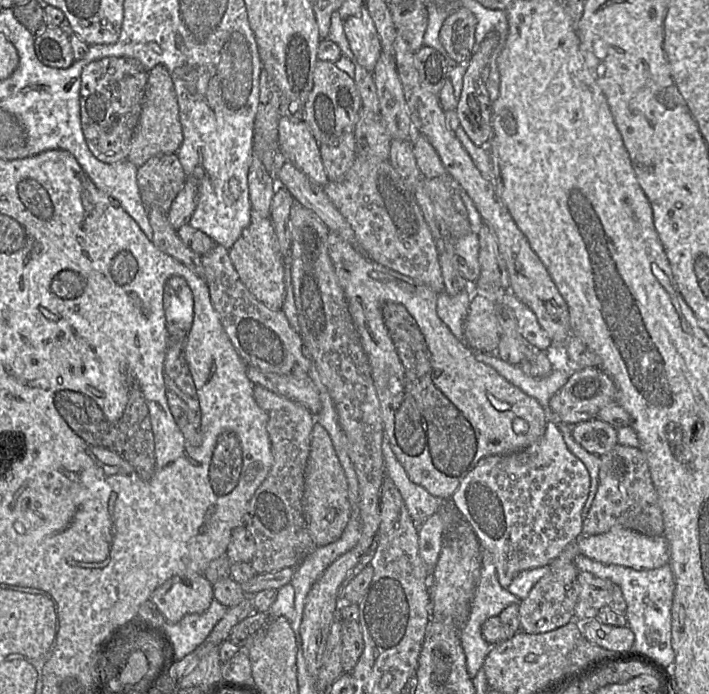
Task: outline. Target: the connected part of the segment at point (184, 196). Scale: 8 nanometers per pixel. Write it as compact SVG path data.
M186 177L183 188L167 212L168 220L176 231L189 224L198 203L198 180L195 177Z

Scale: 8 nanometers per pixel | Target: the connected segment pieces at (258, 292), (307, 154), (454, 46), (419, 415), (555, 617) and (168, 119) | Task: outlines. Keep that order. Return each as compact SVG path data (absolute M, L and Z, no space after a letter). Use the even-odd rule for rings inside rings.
M251 211L251 221L228 250L230 260L241 282L249 292L271 310L281 310L286 297L284 267L279 243L270 218Z
M281 116L278 122L280 151L284 157L320 187L329 180L316 141L304 121L292 121Z
M459 7L443 22L439 37L449 56L457 63L467 63L475 48L477 19L466 7Z
M330 232L328 236L328 254L333 265L338 284L343 290L348 310L358 332L362 348L368 358L371 376L380 402L384 434L392 452L397 457L409 478L415 484L426 489L431 495L441 500L449 500L457 490L462 479L485 457L505 455L527 448L537 442L545 433L548 418L539 402L508 382L491 366L478 361L474 351L458 340L437 315L438 295L426 285L402 275L387 267L373 262L366 254L356 250L338 234Z
M576 541L571 542L549 564L550 571L536 583L527 598L519 604L520 631L527 634L545 633L574 620L574 609L580 592L577 580L580 572L574 562L578 554Z
M156 65L148 72L142 111L131 139L127 159L140 167L154 156L176 154L182 141L178 101L171 76L165 66Z

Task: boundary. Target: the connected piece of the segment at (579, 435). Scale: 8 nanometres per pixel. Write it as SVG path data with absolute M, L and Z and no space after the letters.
M598 417L574 425L572 436L586 451L599 456L618 444L617 430Z

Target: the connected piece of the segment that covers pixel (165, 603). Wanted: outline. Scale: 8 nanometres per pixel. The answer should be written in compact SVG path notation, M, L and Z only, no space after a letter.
M203 574L174 576L157 587L149 600L163 615L166 623L175 624L187 614L199 614L213 600L213 585Z

